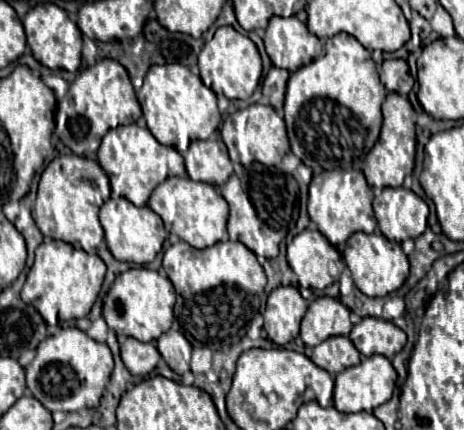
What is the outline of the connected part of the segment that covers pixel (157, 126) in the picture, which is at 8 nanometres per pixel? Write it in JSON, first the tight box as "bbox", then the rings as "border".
{"bbox":[138,63,222,153],"border":[[[180,63],[170,65],[152,65],[144,77],[144,85],[138,91],[138,101],[144,111],[144,119],[152,135],[166,146],[177,146],[180,153],[185,153],[193,141],[206,141],[216,138],[222,118],[216,95],[202,79],[190,73],[188,67]]]}

